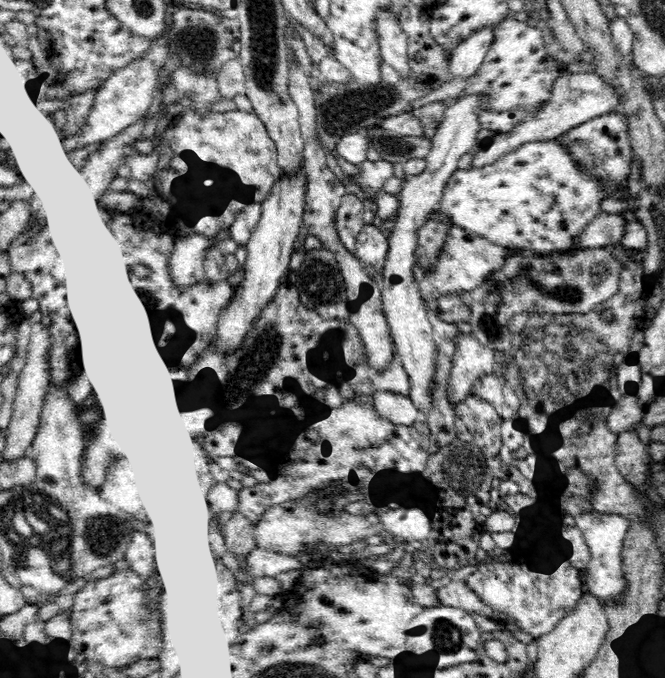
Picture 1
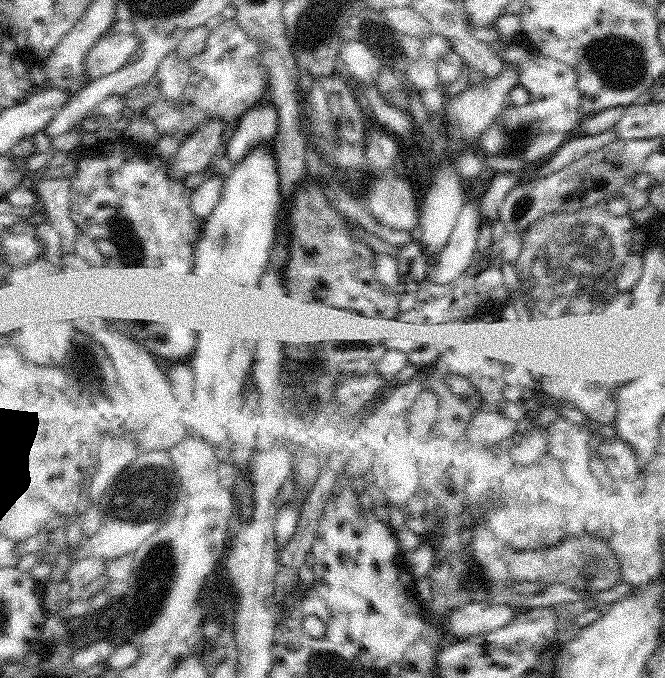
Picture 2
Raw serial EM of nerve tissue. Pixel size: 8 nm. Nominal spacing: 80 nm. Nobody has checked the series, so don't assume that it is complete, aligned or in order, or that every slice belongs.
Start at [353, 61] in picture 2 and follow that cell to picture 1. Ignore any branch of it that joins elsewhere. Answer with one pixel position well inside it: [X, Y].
[353, 148]

